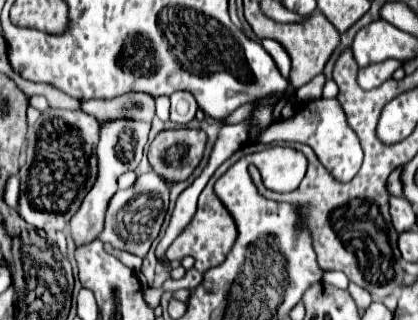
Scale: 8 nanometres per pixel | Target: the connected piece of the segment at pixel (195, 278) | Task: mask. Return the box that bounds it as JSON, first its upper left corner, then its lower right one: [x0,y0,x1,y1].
[163,153,239,291]

